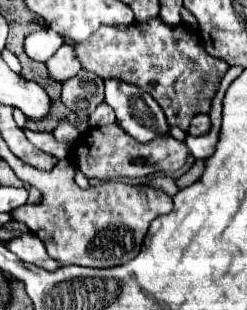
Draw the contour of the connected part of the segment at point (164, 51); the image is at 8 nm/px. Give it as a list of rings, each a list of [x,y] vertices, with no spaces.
[[[152,18],[146,24],[132,24],[132,28],[124,31],[104,25],[92,34],[92,38],[76,44],[76,52],[82,66],[100,78],[116,78],[134,84],[158,100],[180,98],[180,106],[162,106],[172,126],[186,132],[192,120],[188,130],[190,136],[204,136],[210,132],[212,122],[208,114],[202,112],[210,110],[210,100],[214,98],[220,76],[228,66],[226,62],[212,58],[204,50],[202,42],[188,34],[186,28],[166,26],[160,18]]]

